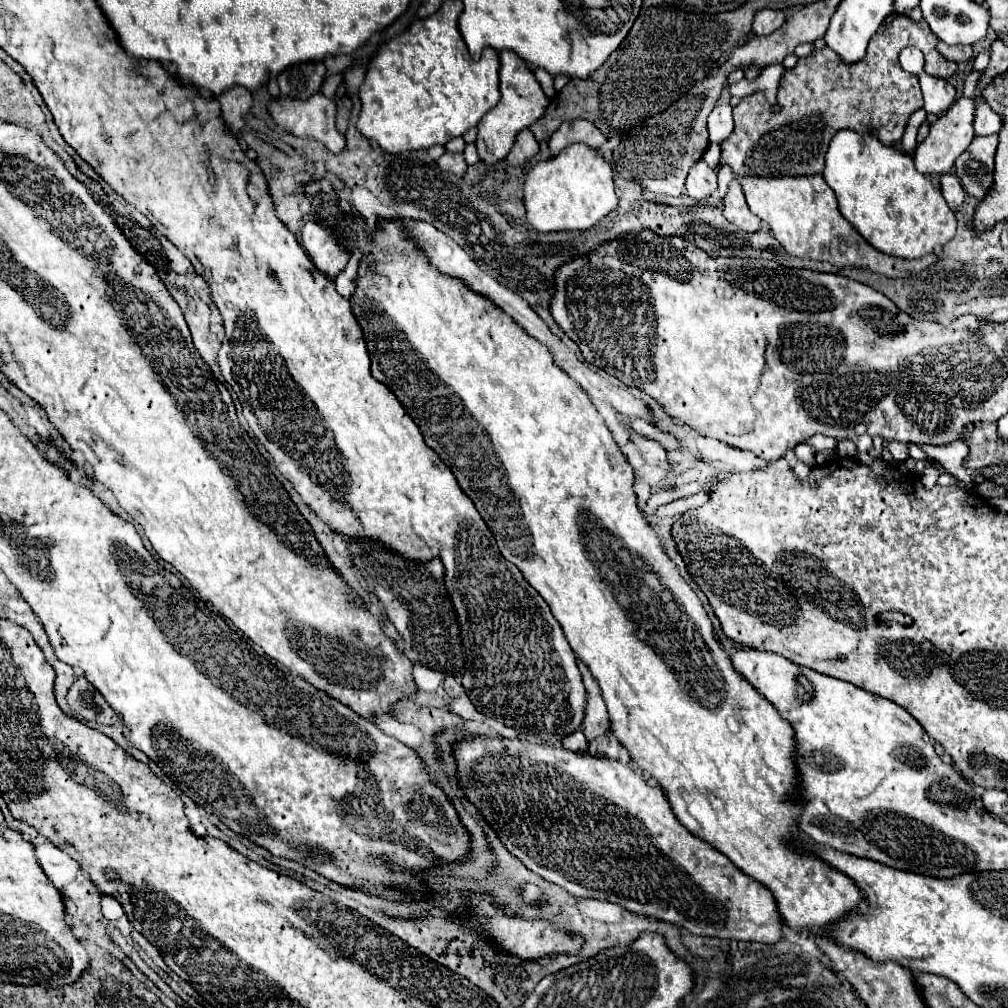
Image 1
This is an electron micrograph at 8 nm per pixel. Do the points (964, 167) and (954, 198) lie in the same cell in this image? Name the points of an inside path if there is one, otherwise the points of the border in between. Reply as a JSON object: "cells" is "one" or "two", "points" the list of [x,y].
{"cells":"two","points":[[952,172],[957,176],[957,179],[959,179],[959,181],[961,182],[963,189],[966,191],[966,194]]}

